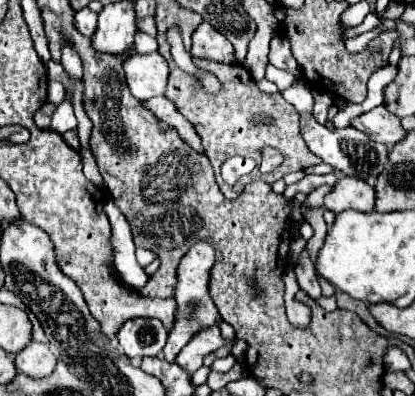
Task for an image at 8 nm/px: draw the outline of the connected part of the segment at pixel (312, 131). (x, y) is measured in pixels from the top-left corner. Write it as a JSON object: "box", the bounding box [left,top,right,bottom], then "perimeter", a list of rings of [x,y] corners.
{"box":[280,79,388,179],"perimeter":[[[296,79],[294,85],[290,85],[288,89],[280,91],[282,97],[294,105],[294,109],[300,113],[300,127],[302,127],[302,137],[306,141],[306,145],[310,147],[310,151],[314,155],[318,155],[324,163],[332,165],[334,169],[350,175],[350,177],[358,177],[358,179],[372,179],[376,175],[382,173],[384,165],[386,165],[386,159],[388,159],[388,149],[386,145],[382,143],[376,143],[376,141],[370,141],[362,131],[354,129],[354,127],[344,127],[344,129],[336,129],[336,131],[328,131],[324,125],[320,125],[316,119],[314,119],[314,113],[312,113],[312,107],[314,107],[314,97],[312,97],[312,91],[304,85],[302,79]]]}

